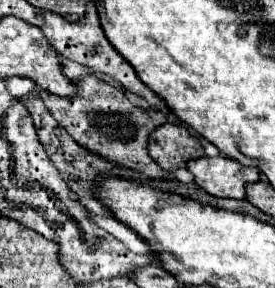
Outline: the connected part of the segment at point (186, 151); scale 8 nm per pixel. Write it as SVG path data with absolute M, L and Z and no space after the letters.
M162 124L150 134L148 154L154 162L160 164L162 170L174 172L184 168L188 160L202 158L204 148L194 136L190 136L186 126Z

